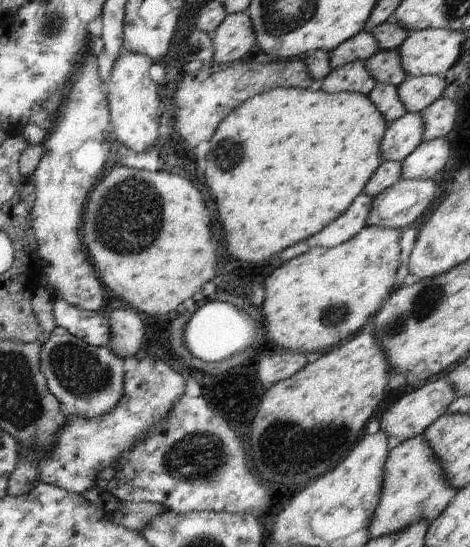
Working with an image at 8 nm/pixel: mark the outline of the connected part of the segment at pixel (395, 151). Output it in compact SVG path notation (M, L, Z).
M406 112L396 121L388 124L382 141L379 143L379 155L382 160L401 162L423 142L424 122L420 114Z

